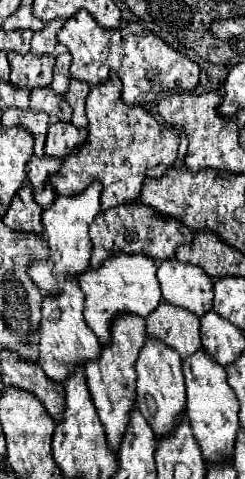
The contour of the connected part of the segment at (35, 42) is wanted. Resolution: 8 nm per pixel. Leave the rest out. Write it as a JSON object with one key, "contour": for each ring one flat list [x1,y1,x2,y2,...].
{"contour":[[57,18,57,22,47,22,43,30,35,32,33,34,33,40,31,40,31,52,35,56,43,56,43,54,59,56,59,54,67,52,65,46,61,46,57,42,57,32,63,28,63,24,65,24,65,20,59,20]]}

